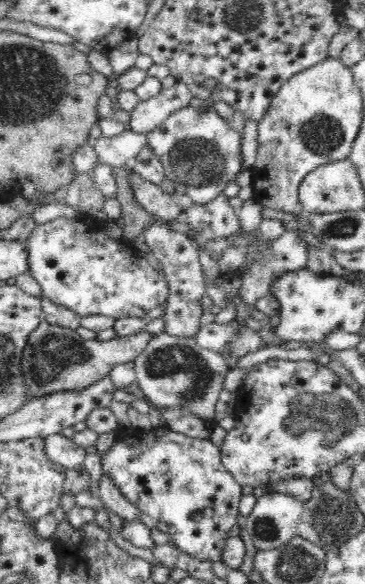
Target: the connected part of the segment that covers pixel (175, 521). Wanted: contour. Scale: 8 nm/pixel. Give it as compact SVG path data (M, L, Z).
M166 425L145 432L140 428L125 427L118 433L115 444L100 455L102 471L112 479L122 496L138 507L152 520L162 521L168 525L174 545L187 555L198 559L203 564L223 562L222 553L230 529L236 525L242 486L234 480L221 463L221 449L211 440L193 439L184 433L172 431Z

